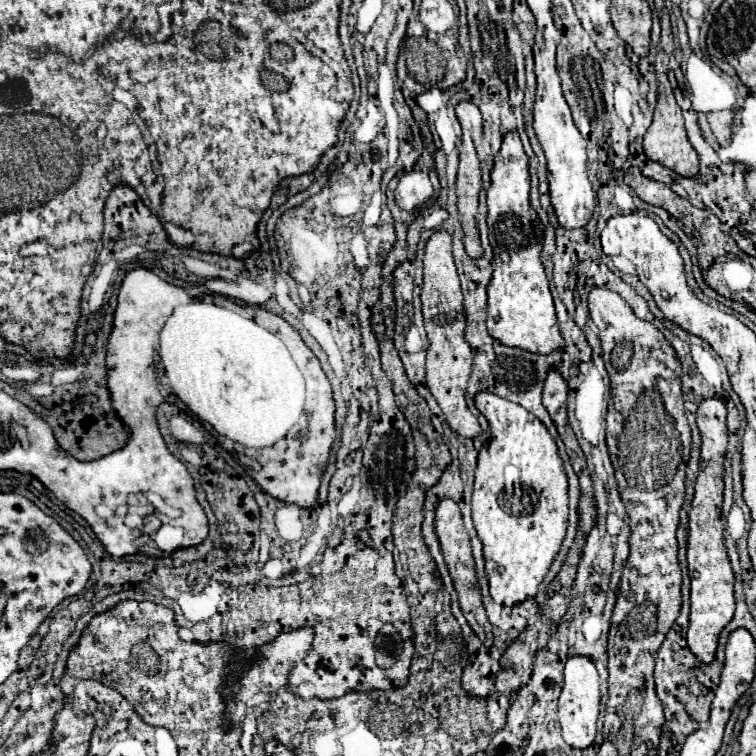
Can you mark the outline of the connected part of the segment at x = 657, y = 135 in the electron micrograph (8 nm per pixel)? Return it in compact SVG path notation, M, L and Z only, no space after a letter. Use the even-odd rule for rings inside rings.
M659 82L659 100L657 100L657 108L653 114L653 124L649 128L649 132L645 134L643 140L643 148L645 148L645 156L649 160L661 162L663 166L675 170L679 176L695 176L699 172L699 156L695 152L695 148L689 144L687 134L685 134L685 126L683 126L683 116L681 116L681 108L675 102L673 90L669 88L667 82Z

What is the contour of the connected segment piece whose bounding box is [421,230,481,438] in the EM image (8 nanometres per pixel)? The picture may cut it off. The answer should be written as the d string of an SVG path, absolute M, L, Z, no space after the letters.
M437 230L425 248L423 256L423 318L429 336L427 350L427 386L435 400L439 402L447 424L465 438L475 438L481 434L479 420L471 414L465 402L465 388L473 368L473 350L465 340L465 314L463 314L463 292L459 284L459 274L451 254L451 236L445 230Z

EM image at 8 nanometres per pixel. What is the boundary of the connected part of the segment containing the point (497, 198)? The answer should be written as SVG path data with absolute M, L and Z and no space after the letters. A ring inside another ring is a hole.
M509 132L503 138L503 146L495 158L491 170L491 188L487 192L489 206L489 242L495 252L493 280L489 284L487 328L489 334L505 346L517 346L537 354L549 354L565 344L549 292L549 282L541 262L543 250L543 226L537 212L529 202L531 176L529 158L523 150L517 132ZM535 222L535 228L533 228Z

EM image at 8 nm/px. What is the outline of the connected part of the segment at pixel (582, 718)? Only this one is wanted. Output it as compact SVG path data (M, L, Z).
M573 656L565 664L565 682L559 696L559 722L563 728L563 740L573 748L585 748L595 740L597 716L599 716L599 674L595 664L585 656Z

